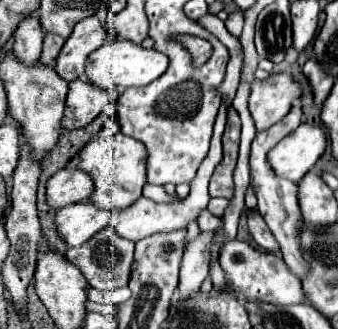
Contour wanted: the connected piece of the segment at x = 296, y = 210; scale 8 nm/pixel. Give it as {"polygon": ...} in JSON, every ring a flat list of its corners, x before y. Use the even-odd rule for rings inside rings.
{"polygon":[[296,101,288,113,288,117,284,117,284,121,278,121,274,123,270,129,266,131,260,131,256,133,254,141,252,141,252,151,250,151,250,179,256,187,256,197,258,197,258,211,260,215,264,217,268,229,272,231,272,235,276,237,278,245,280,245,280,251,284,255,284,261,288,263,288,267,292,269,292,273,296,273,296,277,306,277,308,275,308,263,304,261,302,253,300,253,300,225,302,225,302,213,300,213,300,207,298,207,298,185,292,183,292,181,284,181,282,177,276,177,272,173,272,169,268,169,268,163,266,163,266,155,268,155,268,149,272,149,272,145,276,145,282,137,290,135,298,125,302,123,302,109,300,109,300,103]]}

